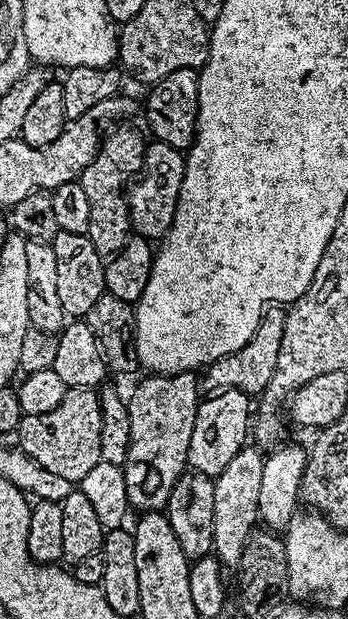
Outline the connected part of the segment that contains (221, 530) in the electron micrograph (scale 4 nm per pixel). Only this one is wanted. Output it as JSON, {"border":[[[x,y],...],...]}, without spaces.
{"border":[[[248,445],[240,449],[237,457],[221,469],[219,475],[214,476],[213,485],[213,554],[224,568],[238,568],[241,561],[241,553],[245,553],[245,545],[249,541],[251,534],[254,534],[259,523],[259,510],[257,500],[261,486],[261,469],[263,468],[264,452],[254,445]]]}

